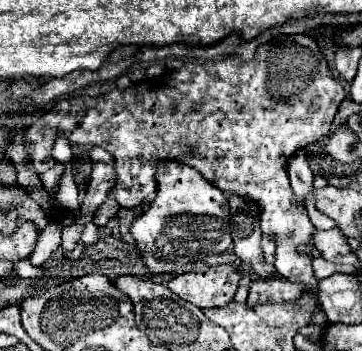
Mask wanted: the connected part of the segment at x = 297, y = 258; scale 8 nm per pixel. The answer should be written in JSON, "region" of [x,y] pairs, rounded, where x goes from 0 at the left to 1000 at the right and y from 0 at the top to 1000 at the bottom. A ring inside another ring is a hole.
{"region":[[[829,94],[829,100],[801,100],[801,105],[790,105],[790,111],[768,111],[768,117],[746,117],[746,123],[718,128],[718,134],[707,140],[702,168],[685,174],[685,179],[674,179],[674,174],[663,174],[663,168],[652,168],[652,162],[630,162],[630,168],[608,168],[608,174],[569,174],[569,179],[547,179],[547,185],[541,185],[541,179],[514,179],[514,185],[497,191],[492,202],[453,208],[453,214],[442,214],[442,219],[420,219],[420,225],[403,225],[403,231],[365,236],[348,259],[315,254],[315,259],[304,259],[298,271],[276,271],[276,276],[210,276],[210,282],[160,288],[138,316],[127,316],[99,350],[88,350],[88,356],[66,373],[66,425],[72,425],[77,464],[83,464],[83,476],[94,481],[99,499],[116,499],[122,487],[133,487],[138,476],[149,476],[149,470],[160,464],[160,459],[144,447],[144,419],[149,419],[160,385],[177,385],[177,390],[193,402],[193,419],[199,419],[199,430],[204,430],[204,447],[227,447],[227,453],[232,453],[238,436],[249,436],[249,425],[254,425],[260,413],[293,425],[293,430],[315,447],[315,476],[320,476],[320,527],[309,533],[309,544],[304,544],[298,556],[304,556],[309,567],[320,567],[320,573],[331,578],[331,590],[343,590],[343,595],[365,595],[365,590],[398,578],[409,561],[420,561],[420,556],[431,550],[431,490],[425,470],[431,470],[436,459],[448,459],[448,453],[481,453],[481,459],[492,459],[492,464],[530,470],[530,476],[541,476],[541,481],[558,493],[558,504],[569,504],[580,521],[591,521],[597,533],[608,533],[619,550],[669,556],[669,561],[685,561],[685,567],[702,567],[702,573],[718,578],[718,590],[724,590],[724,664],[729,664],[729,670],[746,670],[746,675],[762,687],[762,698],[768,698],[768,709],[762,709],[762,749],[757,749],[762,772],[768,772],[779,789],[801,795],[801,801],[829,801],[829,806],[840,806],[840,812],[845,812],[845,829],[873,829],[873,806],[878,806],[878,801],[873,801],[873,789],[867,789],[867,778],[862,778],[862,761],[856,761],[856,749],[862,749],[867,732],[862,732],[856,721],[829,721],[829,715],[823,715],[829,698],[862,698],[862,670],[867,670],[873,652],[867,652],[867,641],[856,635],[845,595],[840,595],[840,590],[807,584],[807,533],[801,533],[801,510],[796,510],[790,476],[796,476],[796,453],[801,453],[823,425],[845,419],[851,407],[873,402],[878,390],[890,390],[890,385],[901,385],[901,379],[912,373],[912,356],[917,356],[917,345],[923,345],[923,328],[928,328],[928,316],[934,316],[934,305],[939,305],[939,293],[945,293],[950,282],[956,282],[956,259],[950,259],[945,236],[939,236],[934,225],[917,219],[917,202],[912,202],[901,168],[895,168],[895,157],[890,157],[890,145],[884,145],[873,111],[867,111],[862,100]],[[790,219],[801,219],[801,333],[790,333],[790,276],[779,276],[779,242],[790,242]]]}

